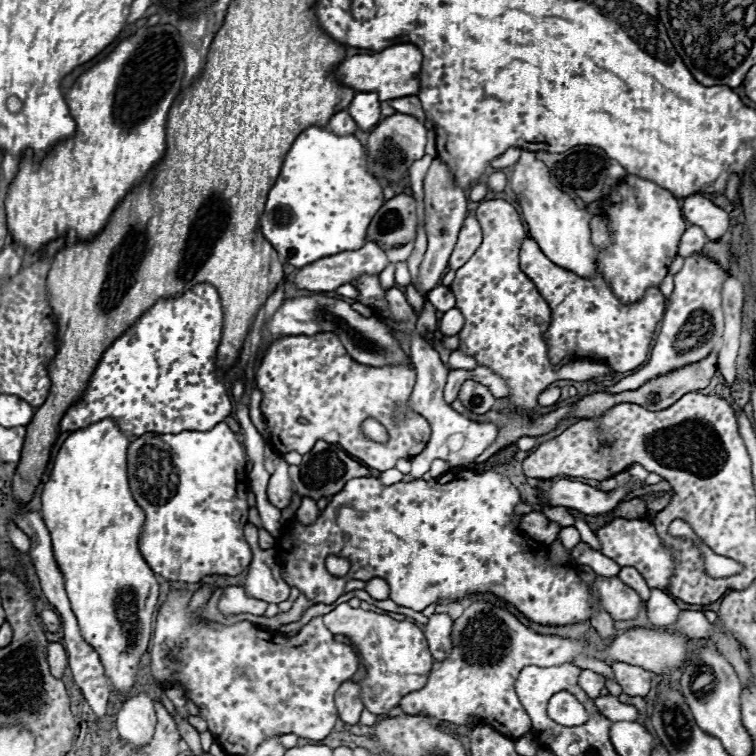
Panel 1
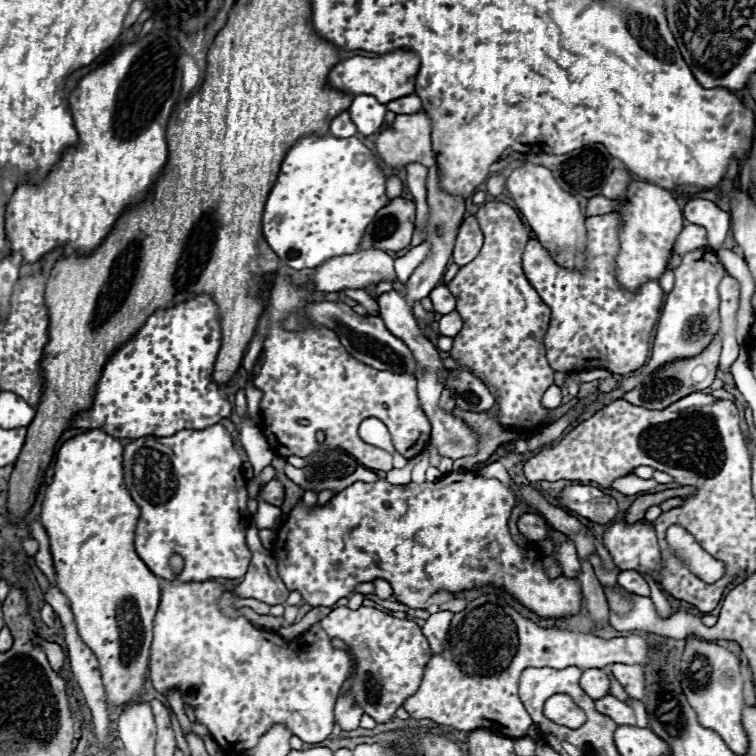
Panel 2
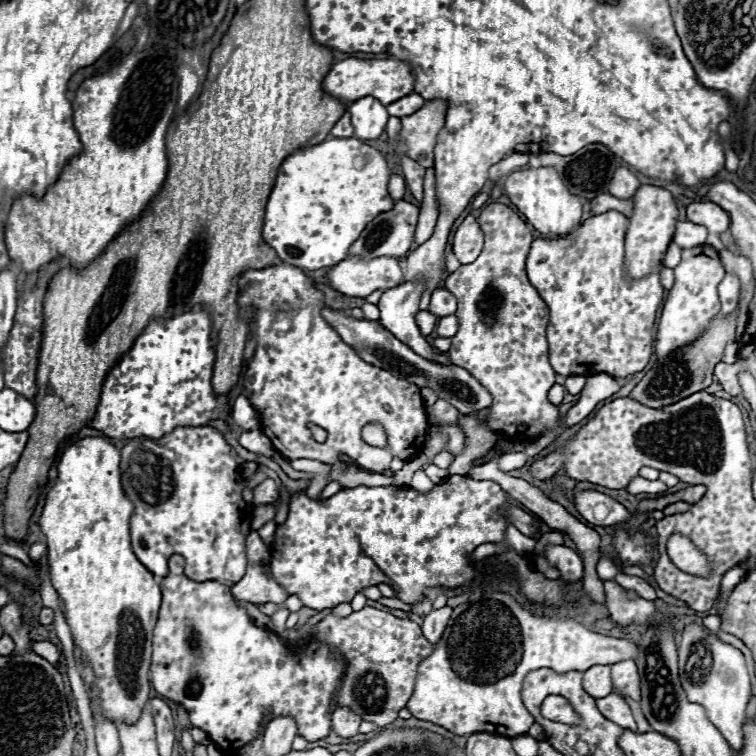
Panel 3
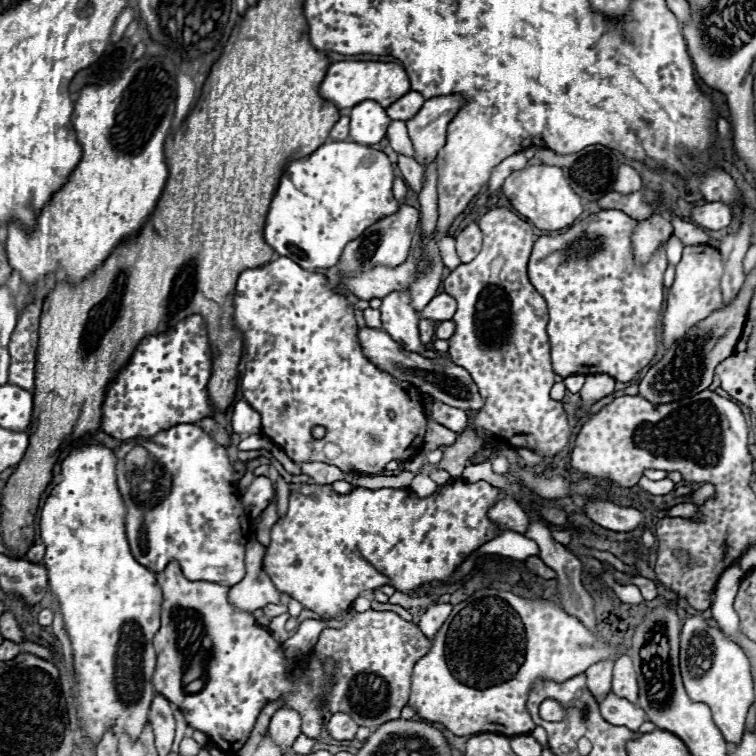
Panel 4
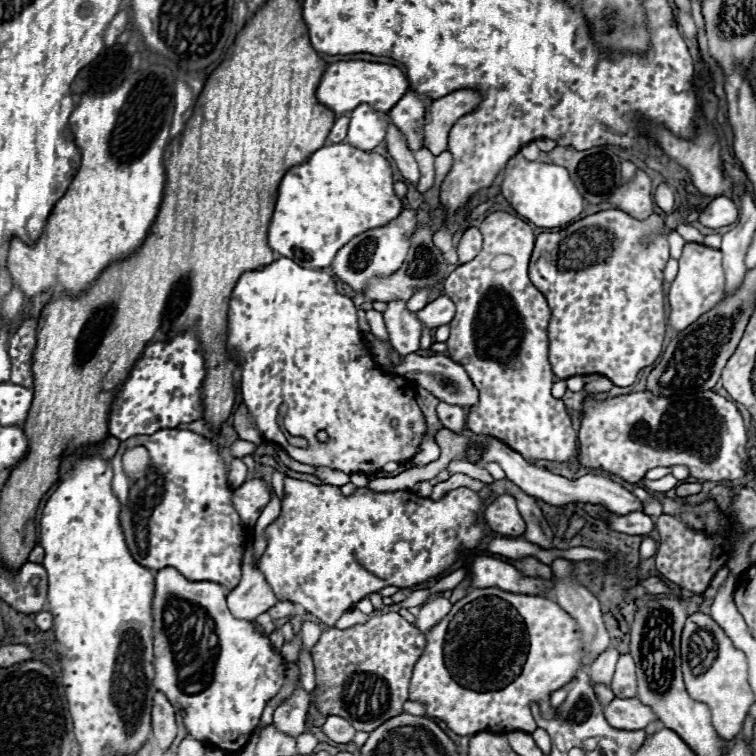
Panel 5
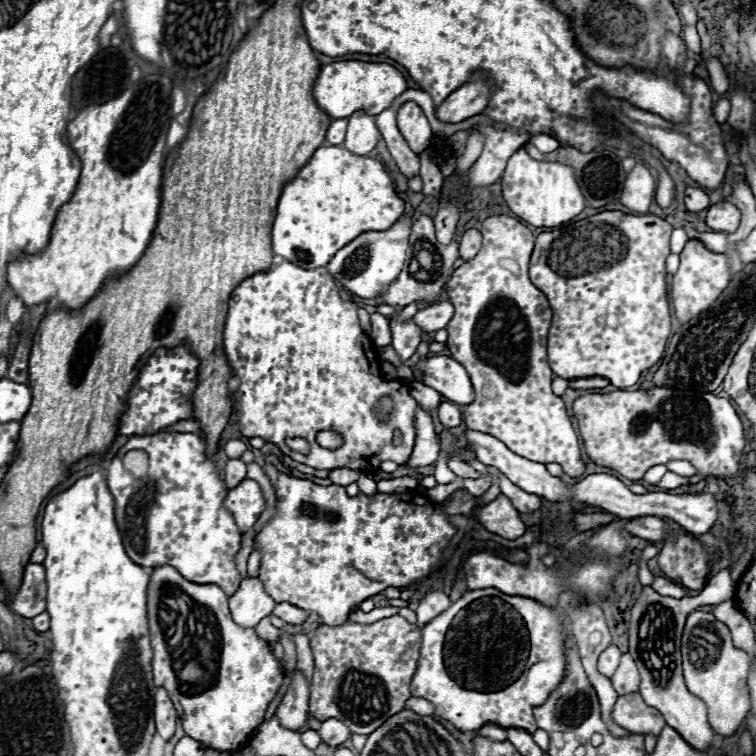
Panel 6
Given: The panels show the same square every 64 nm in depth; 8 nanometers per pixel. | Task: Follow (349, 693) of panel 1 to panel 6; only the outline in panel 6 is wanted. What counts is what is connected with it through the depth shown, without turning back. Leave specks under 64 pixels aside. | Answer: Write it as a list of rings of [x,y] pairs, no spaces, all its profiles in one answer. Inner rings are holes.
[[[334,718],[324,720],[322,726],[318,728],[318,732],[320,732],[320,736],[322,736],[322,742],[328,744],[330,748],[336,748],[336,746],[340,746],[344,740],[350,738],[350,730],[348,730],[340,720],[334,720]]]

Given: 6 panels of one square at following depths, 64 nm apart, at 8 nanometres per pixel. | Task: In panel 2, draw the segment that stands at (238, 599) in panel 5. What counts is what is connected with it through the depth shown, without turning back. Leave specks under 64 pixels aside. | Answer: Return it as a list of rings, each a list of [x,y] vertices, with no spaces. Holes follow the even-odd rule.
[[[252,524],[246,532],[246,542],[252,552],[252,560],[244,580],[234,588],[238,596],[256,598],[266,604],[284,604],[288,598],[288,588],[284,582],[272,572],[272,554],[266,550],[258,538],[258,528]]]

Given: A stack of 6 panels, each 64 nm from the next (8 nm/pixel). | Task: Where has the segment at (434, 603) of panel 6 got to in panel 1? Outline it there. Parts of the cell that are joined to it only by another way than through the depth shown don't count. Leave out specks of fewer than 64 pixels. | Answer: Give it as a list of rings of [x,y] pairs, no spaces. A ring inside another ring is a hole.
[[[432,614],[428,624],[424,626],[424,634],[430,644],[434,660],[444,660],[448,656],[452,648],[450,630],[452,630],[452,618],[448,614]]]

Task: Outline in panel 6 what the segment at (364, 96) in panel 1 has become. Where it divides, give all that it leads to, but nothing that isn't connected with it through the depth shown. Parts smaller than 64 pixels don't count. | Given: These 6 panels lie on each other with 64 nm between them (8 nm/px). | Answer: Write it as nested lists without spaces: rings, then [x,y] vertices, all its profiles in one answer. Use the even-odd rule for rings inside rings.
[[[360,110],[348,118],[344,148],[348,148],[352,154],[366,156],[370,150],[374,150],[378,140],[380,140],[380,130],[376,128],[374,116],[368,116],[366,112]]]

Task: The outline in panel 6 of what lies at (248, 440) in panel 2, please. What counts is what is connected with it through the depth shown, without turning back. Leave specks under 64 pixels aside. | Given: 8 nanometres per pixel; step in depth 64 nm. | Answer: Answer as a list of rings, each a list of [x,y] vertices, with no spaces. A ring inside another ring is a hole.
[[[228,440],[224,446],[224,452],[228,454],[228,458],[240,458],[246,450],[248,446],[242,440]]]

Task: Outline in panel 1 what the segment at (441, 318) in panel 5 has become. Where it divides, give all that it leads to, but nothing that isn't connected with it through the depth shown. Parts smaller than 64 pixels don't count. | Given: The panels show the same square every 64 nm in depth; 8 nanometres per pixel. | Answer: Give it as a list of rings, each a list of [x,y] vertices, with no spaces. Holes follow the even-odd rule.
[[[436,286],[436,288],[432,288],[432,290],[426,294],[426,298],[428,298],[428,302],[432,302],[434,308],[440,310],[440,312],[448,312],[448,310],[454,308],[454,296],[452,296],[452,292],[450,292],[448,286]]]

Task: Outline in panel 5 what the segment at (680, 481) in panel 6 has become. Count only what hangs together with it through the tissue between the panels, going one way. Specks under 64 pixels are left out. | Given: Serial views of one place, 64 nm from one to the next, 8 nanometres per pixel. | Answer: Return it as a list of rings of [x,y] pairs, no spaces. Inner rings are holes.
[[[668,474],[668,476],[664,476],[664,478],[660,478],[660,480],[654,480],[654,482],[644,478],[644,484],[646,484],[646,488],[652,490],[652,492],[668,492],[668,490],[676,488],[680,482],[678,482],[672,474]]]

